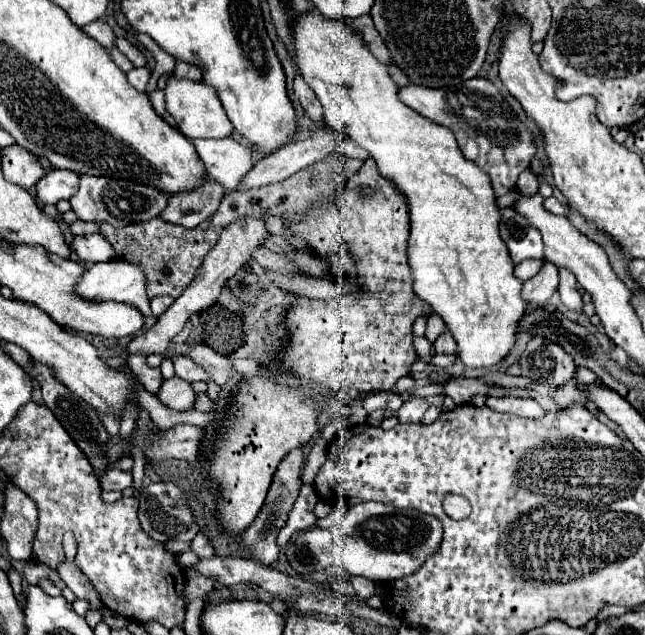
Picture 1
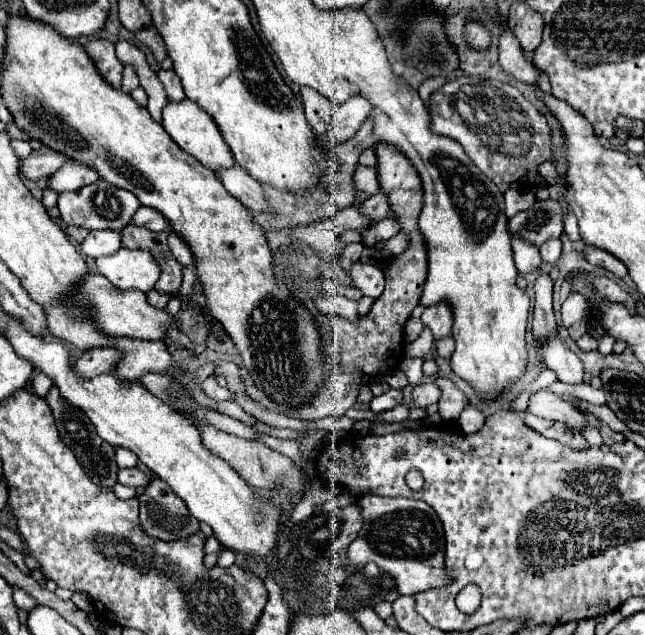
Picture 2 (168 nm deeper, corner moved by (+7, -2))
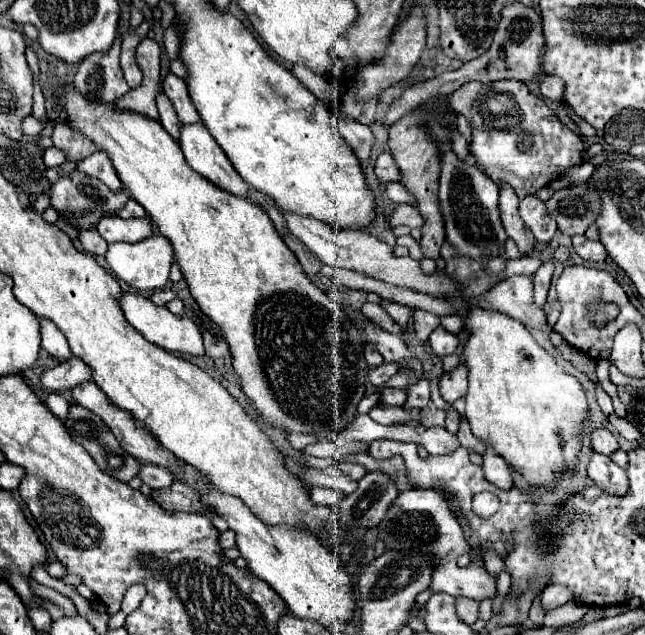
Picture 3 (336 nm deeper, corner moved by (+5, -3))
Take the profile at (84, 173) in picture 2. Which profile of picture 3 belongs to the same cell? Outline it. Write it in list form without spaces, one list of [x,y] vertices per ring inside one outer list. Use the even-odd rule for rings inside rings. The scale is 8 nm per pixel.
[[[95,152],[87,160],[77,162],[77,172],[83,172],[85,176],[99,178],[113,192],[117,192],[117,190],[123,188],[121,180],[115,176],[115,170],[113,170],[113,166],[111,166],[111,162],[109,162],[109,158],[107,158],[105,152]]]

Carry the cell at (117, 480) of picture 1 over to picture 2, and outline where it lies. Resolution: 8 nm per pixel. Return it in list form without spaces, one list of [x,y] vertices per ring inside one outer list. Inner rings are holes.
[[[133,467],[133,469],[121,469],[119,471],[119,483],[123,483],[123,485],[145,487],[151,481],[153,481],[153,477],[149,473],[145,473],[145,471],[137,469],[137,467]]]

